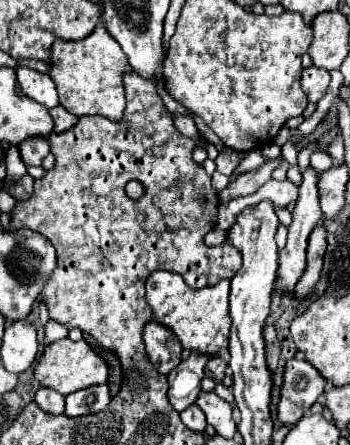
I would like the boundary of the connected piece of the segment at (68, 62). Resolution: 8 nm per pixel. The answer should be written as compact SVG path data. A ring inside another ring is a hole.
M102 22L84 40L78 42L56 40L52 44L50 62L52 62L50 76L56 82L62 106L66 106L76 116L100 114L114 122L122 120L122 112L126 108L124 76L130 72L130 66L126 54L120 50L116 42L112 42Z

